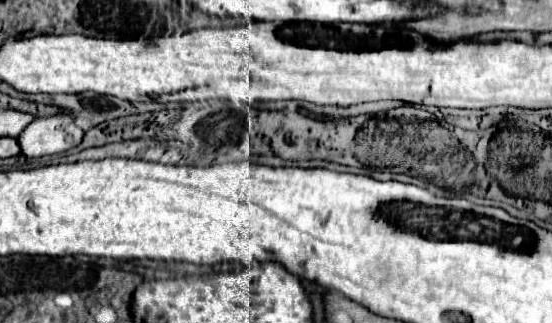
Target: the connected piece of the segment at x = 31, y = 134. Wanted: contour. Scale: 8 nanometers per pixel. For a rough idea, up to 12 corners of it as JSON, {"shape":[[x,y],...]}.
{"shape":[[68,115],[34,119],[18,143],[26,157],[78,147],[84,131]]}

